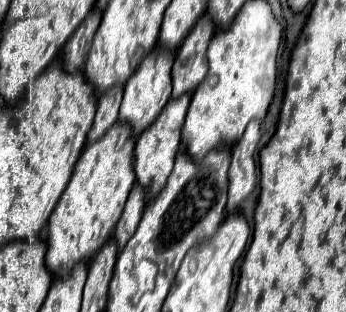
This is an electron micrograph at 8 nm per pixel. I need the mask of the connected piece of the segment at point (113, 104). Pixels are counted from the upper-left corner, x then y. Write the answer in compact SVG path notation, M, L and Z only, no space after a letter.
M113 85L107 93L103 93L99 97L97 115L95 115L95 121L93 121L91 131L87 135L87 141L89 143L97 141L117 121L117 111L119 111L121 97L123 97L123 87L121 85Z

